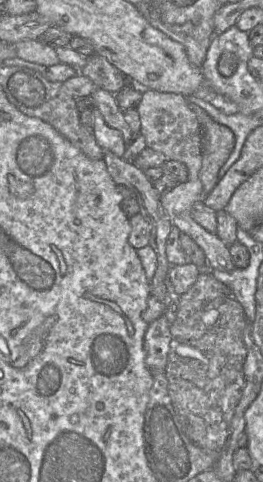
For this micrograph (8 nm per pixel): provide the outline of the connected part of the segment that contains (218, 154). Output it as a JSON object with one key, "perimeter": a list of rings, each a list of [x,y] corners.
{"perimeter":[[[190,103],[190,106],[203,131],[200,179],[204,195],[207,195],[219,181],[219,171],[234,149],[235,136],[228,127],[212,119],[204,109],[193,103]]]}

